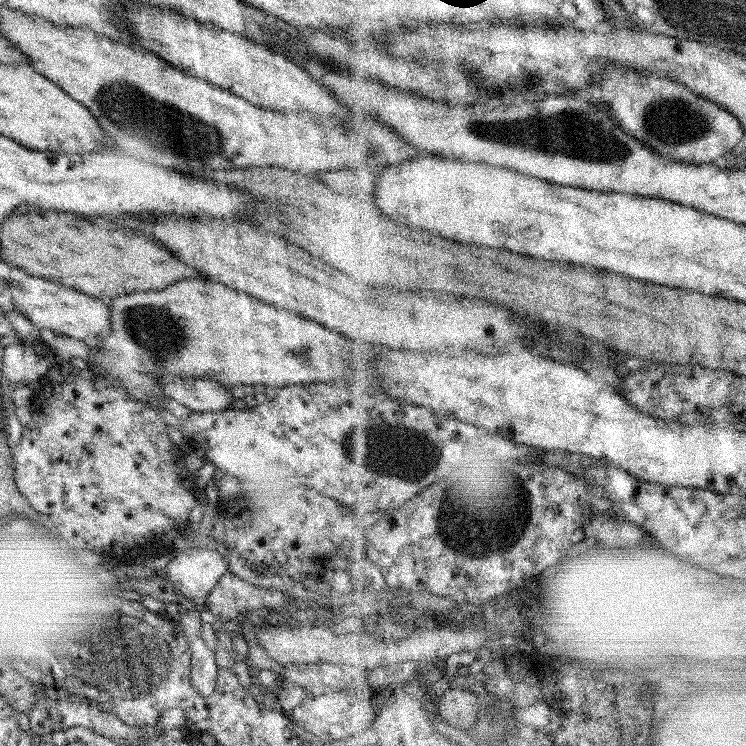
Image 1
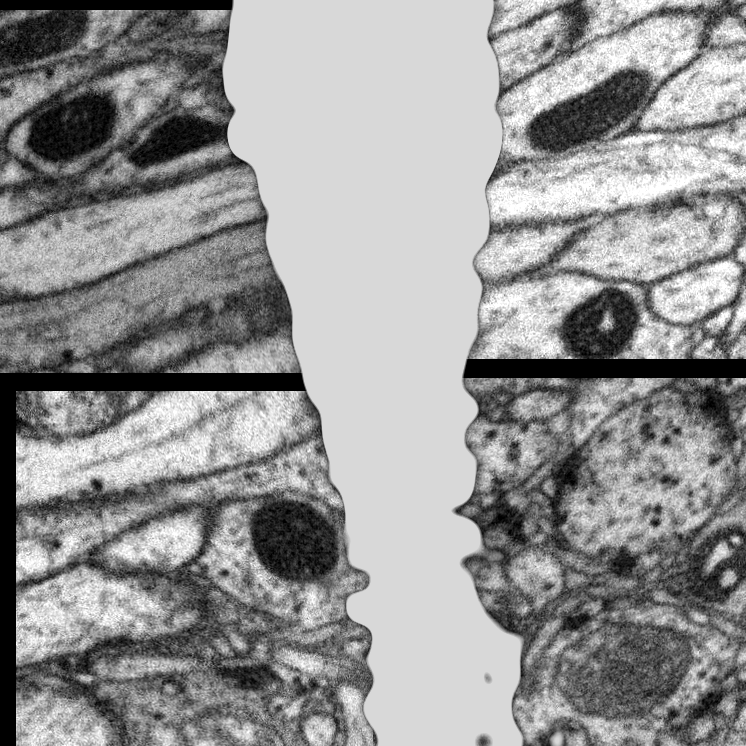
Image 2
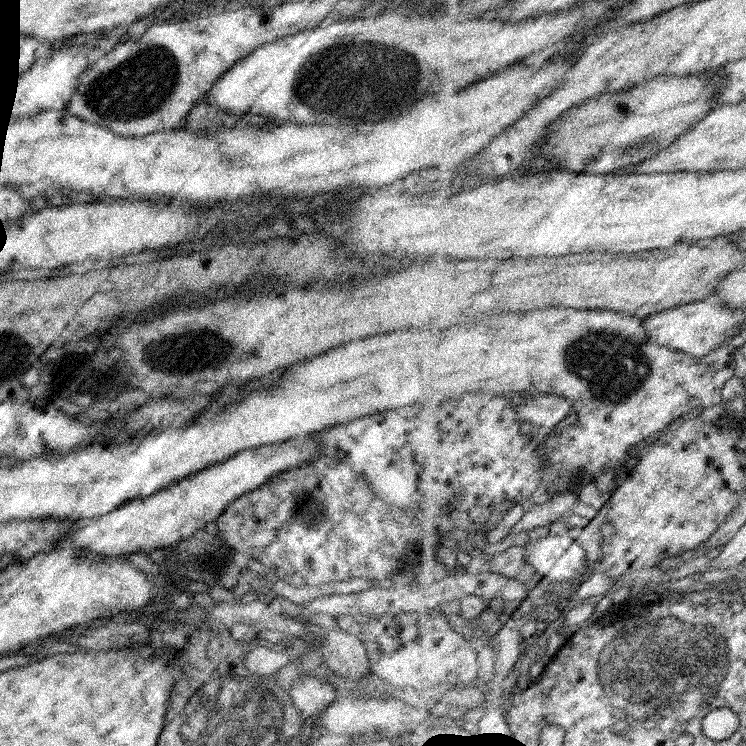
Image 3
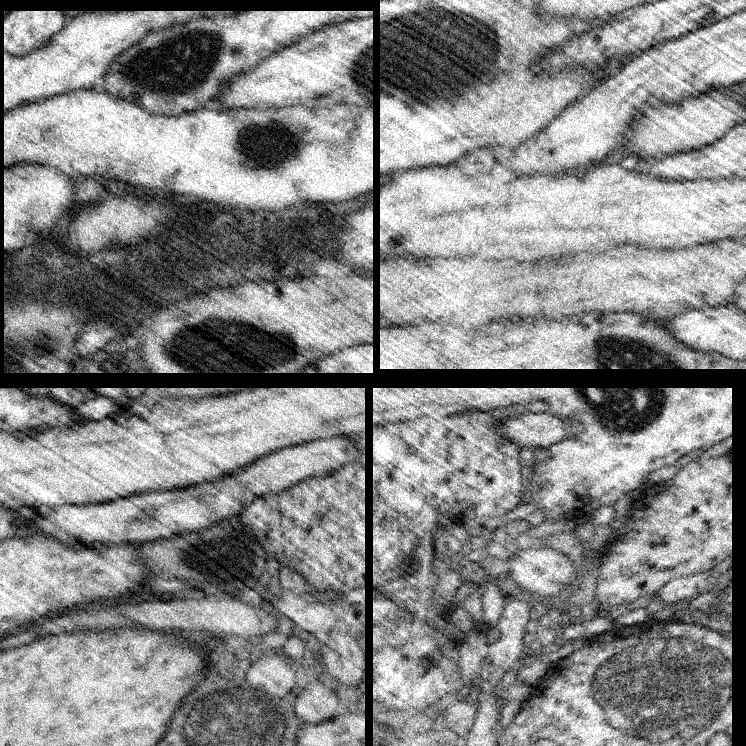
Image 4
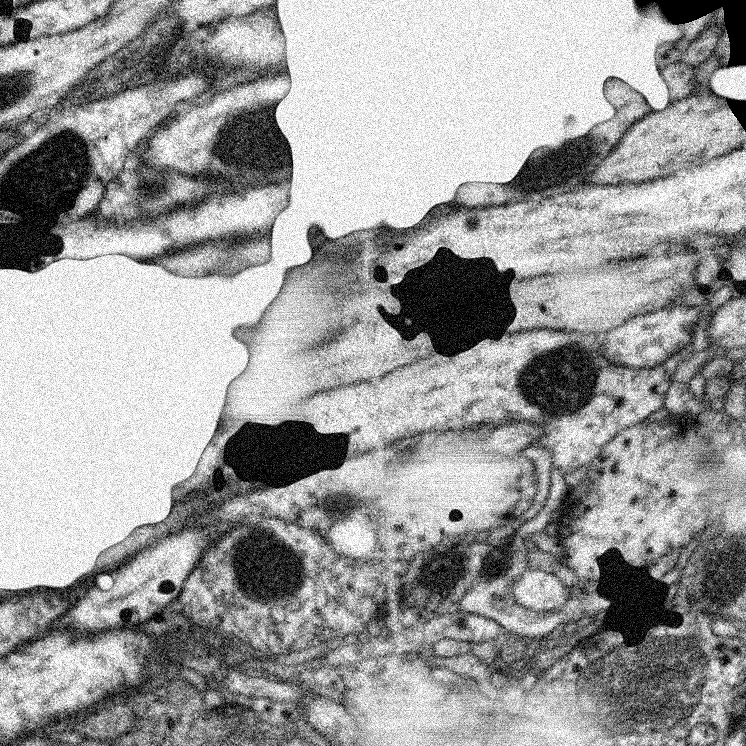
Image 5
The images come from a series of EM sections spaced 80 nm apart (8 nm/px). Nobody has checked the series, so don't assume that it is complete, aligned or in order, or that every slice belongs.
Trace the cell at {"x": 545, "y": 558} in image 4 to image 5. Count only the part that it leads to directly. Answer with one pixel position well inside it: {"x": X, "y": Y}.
{"x": 538, "y": 590}

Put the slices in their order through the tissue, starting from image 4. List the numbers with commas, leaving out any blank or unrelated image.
4, 3, 5, 2, 1

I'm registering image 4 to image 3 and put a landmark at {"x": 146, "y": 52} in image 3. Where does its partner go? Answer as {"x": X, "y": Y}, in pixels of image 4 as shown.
{"x": 185, "y": 34}

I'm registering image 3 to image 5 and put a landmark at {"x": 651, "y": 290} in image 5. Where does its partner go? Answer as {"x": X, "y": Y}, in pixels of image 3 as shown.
{"x": 720, "y": 277}

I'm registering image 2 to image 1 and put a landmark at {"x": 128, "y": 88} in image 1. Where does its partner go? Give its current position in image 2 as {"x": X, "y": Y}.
{"x": 622, "y": 68}

